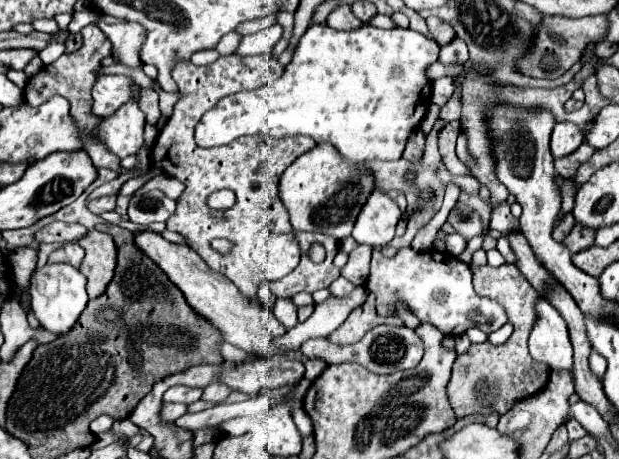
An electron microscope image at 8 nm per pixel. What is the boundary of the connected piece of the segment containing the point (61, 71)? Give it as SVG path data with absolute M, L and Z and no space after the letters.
M88 25L80 31L82 35L82 47L76 49L74 53L64 53L58 61L44 65L34 77L28 79L26 87L24 87L24 101L32 107L42 105L48 97L52 95L64 95L70 101L70 115L74 119L74 123L78 125L78 129L82 129L82 141L86 141L84 151L90 155L90 159L94 161L94 165L98 169L102 167L110 167L118 173L124 173L124 169L120 169L120 159L114 157L114 153L110 153L108 149L102 149L102 141L98 141L98 137L94 135L94 129L102 123L102 117L94 115L90 111L90 89L94 87L94 81L98 79L98 73L102 69L102 59L112 55L112 45L108 41L108 37L96 27L96 25Z

